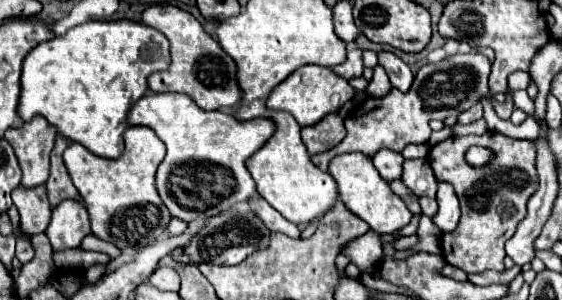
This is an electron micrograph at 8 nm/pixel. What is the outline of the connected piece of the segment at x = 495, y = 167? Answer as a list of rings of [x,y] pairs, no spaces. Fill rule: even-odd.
[[[501,133],[483,135],[453,135],[439,145],[431,147],[427,161],[437,179],[449,181],[461,201],[461,219],[455,231],[441,235],[441,249],[445,261],[465,273],[481,273],[487,269],[503,271],[505,243],[517,231],[517,225],[527,215],[527,201],[537,191],[537,167],[535,167],[535,143],[523,139],[511,139]],[[472,146],[489,147],[495,151],[495,159],[485,167],[471,167],[465,163],[465,154]]]

